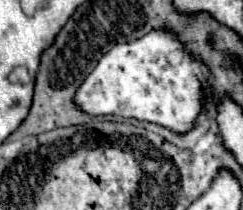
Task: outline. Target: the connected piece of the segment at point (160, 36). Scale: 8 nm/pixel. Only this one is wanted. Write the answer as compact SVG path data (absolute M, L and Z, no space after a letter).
M150 32L130 44L116 44L94 68L94 72L78 88L78 104L92 116L116 114L162 124L174 132L188 132L202 106L202 80L208 76L204 64L190 60L186 48L166 36L166 32Z

